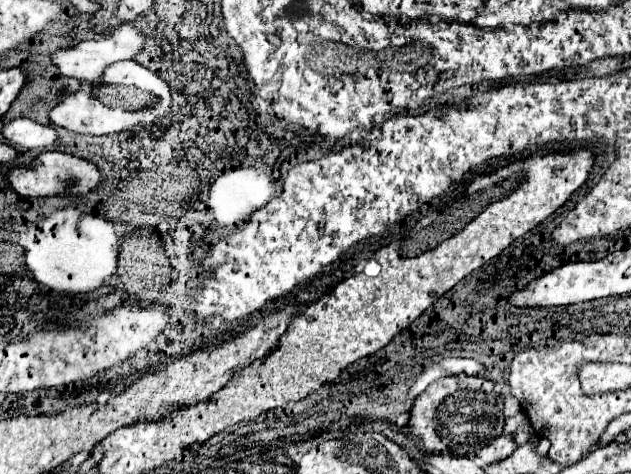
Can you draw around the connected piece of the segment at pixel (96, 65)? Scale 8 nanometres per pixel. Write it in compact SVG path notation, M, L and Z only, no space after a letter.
M126 22L122 24L114 34L110 34L108 38L100 38L100 40L88 40L88 42L80 42L68 50L58 50L52 58L54 64L60 68L60 72L64 76L72 76L78 80L88 80L88 82L96 82L104 76L104 70L116 62L122 60L134 60L146 46L148 36L142 36L140 30L136 30L134 24Z

